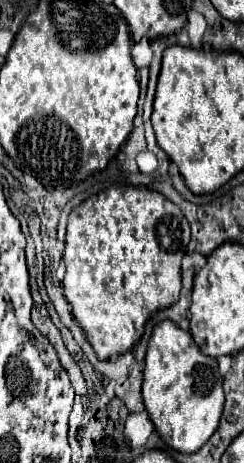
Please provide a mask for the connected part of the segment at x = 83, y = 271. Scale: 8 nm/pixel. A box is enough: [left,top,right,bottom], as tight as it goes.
[62,185,190,359]

